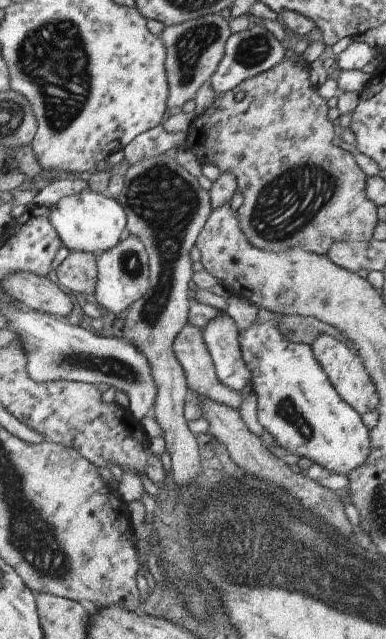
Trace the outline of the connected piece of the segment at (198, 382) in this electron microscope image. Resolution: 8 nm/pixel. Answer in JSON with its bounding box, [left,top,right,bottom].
[175,324,244,411]

